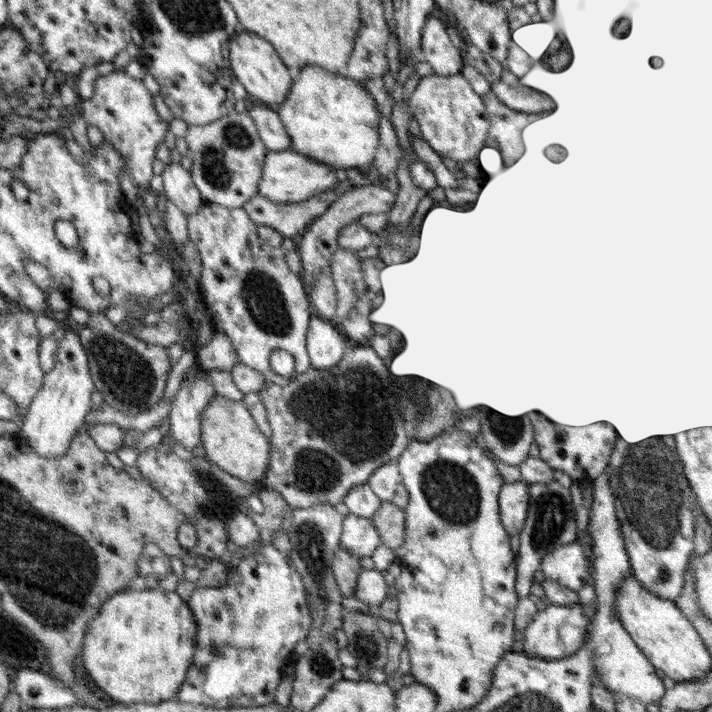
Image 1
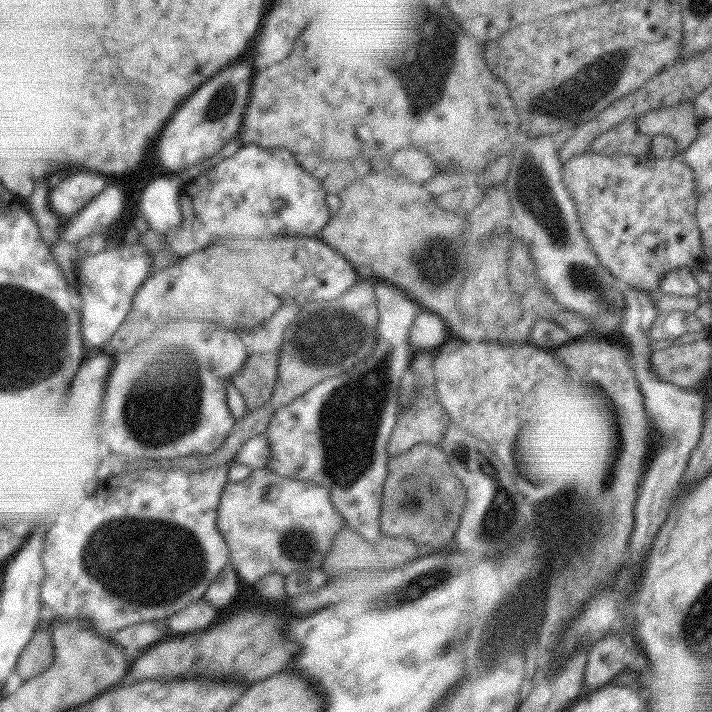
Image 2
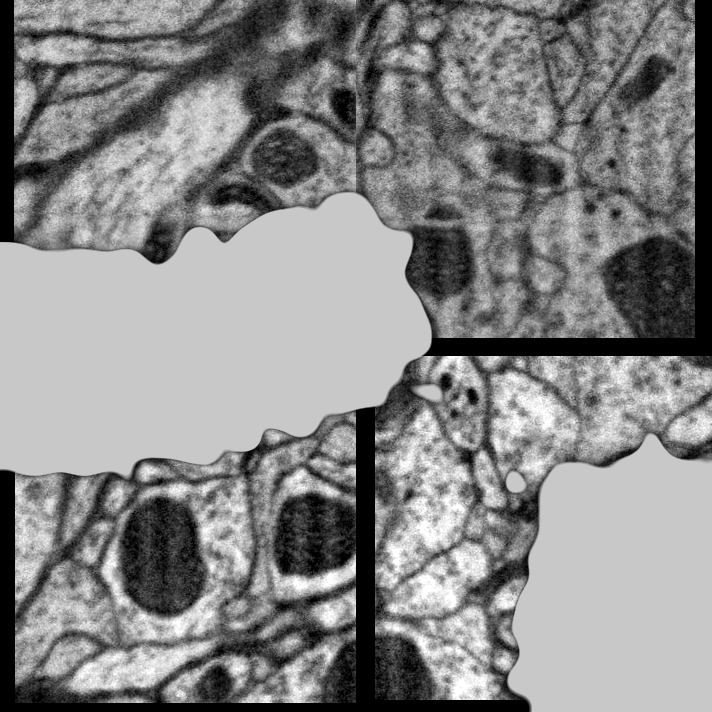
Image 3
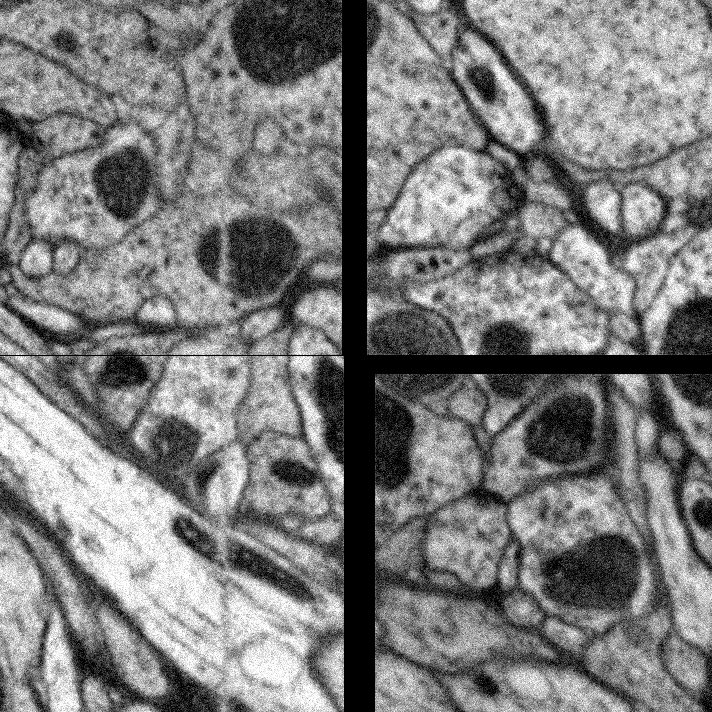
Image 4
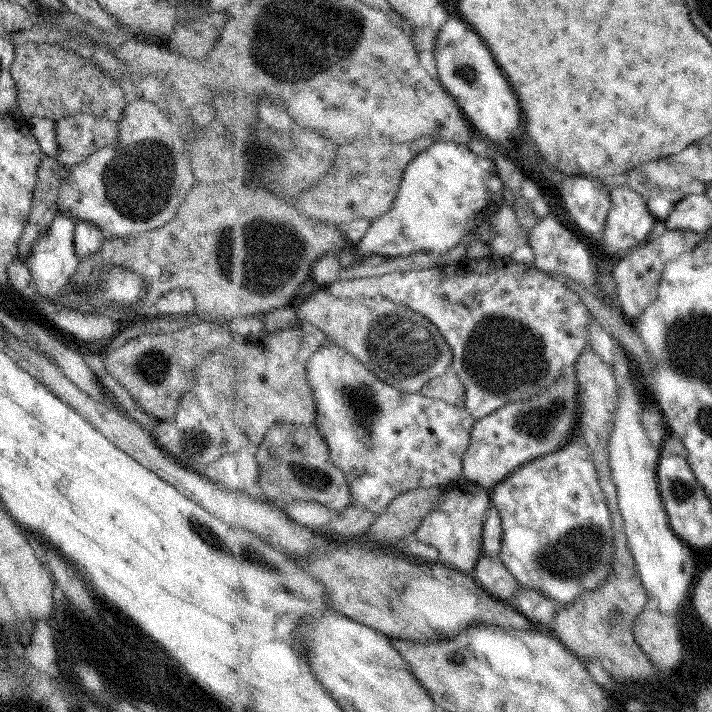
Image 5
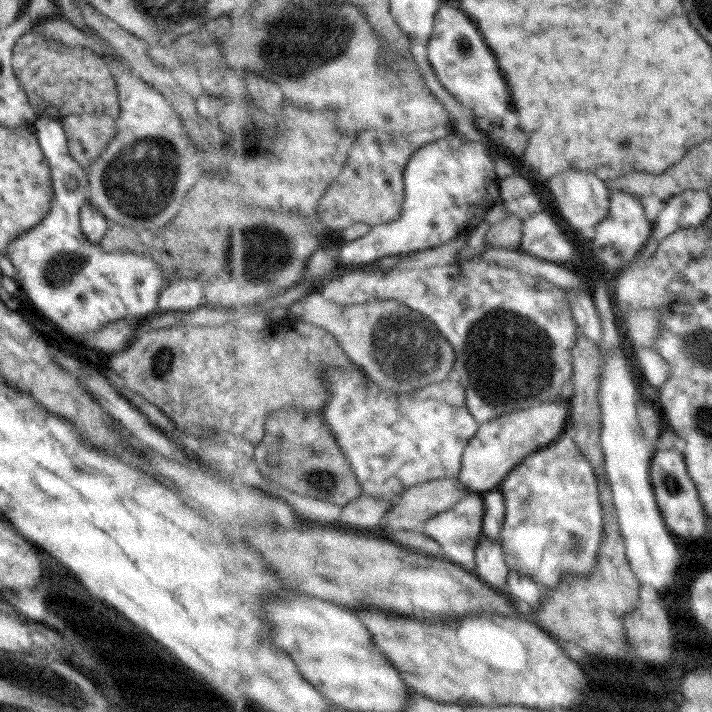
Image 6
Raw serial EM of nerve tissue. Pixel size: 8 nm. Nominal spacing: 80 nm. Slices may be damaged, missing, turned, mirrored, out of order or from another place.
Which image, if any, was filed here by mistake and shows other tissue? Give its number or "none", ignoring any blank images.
1

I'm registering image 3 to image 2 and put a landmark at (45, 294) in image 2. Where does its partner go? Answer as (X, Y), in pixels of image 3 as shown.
(429, 655)

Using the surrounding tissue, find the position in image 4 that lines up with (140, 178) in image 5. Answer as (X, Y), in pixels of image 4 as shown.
(125, 176)

